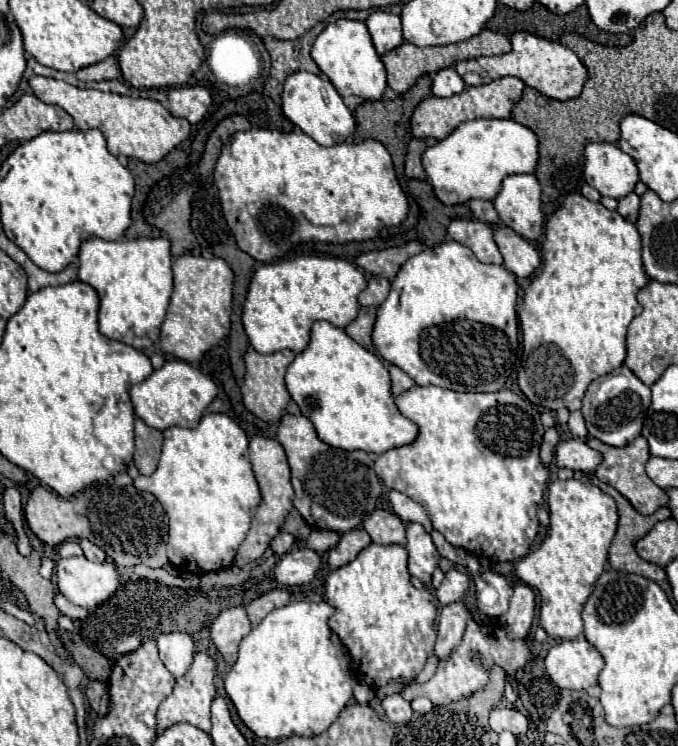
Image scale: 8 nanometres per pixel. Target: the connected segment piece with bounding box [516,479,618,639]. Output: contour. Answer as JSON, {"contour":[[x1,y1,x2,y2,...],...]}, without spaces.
{"contour":[[576,479,568,481,552,481,548,485,548,497,546,497,548,509,550,509,550,525,546,539,540,543,538,549,524,555,520,561,516,561,516,575,530,587,534,587,540,595,540,625,542,629,554,637,554,639,576,639,582,633,582,605,586,603,588,595,592,593,594,581,600,577,600,573,606,567,608,559,608,547,616,535,616,523,618,523,618,511,616,503,610,495,602,493,596,485,582,483]]}

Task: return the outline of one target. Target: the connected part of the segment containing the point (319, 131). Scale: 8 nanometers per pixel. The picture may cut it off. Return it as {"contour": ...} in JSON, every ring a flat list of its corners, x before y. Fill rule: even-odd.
{"contour":[[306,71,288,75,282,89,282,111,296,127,300,127,306,135,310,135,318,145,324,147,346,141,346,137,356,129,354,115,346,109,332,83,320,75]]}

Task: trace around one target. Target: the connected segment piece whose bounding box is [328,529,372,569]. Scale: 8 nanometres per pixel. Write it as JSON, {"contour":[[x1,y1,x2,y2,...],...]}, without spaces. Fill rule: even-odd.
{"contour":[[352,529,340,535,340,541,336,547,328,551,328,565,330,569,338,569,346,563,350,563,366,545,370,545,372,539,364,529]]}

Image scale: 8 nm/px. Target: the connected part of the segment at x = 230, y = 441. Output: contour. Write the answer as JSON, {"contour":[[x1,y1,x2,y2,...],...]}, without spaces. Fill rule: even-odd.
{"contour":[[210,413,196,429,166,429,156,471,150,477,138,475,134,479,134,487,150,491,168,515,166,547,174,567,210,573,232,565,236,549,250,529,252,511,260,503,246,449,248,437,242,427,224,413]]}

